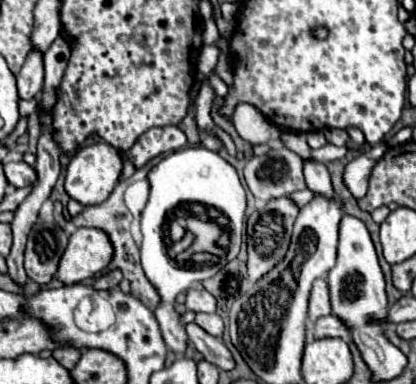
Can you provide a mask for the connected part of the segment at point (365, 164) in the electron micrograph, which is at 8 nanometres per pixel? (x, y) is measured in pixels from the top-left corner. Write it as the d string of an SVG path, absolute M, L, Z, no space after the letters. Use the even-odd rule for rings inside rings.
M380 142L376 146L372 146L372 150L360 154L358 158L354 158L352 162L346 164L344 174L342 174L342 182L344 186L352 192L354 198L362 198L368 190L368 176L372 166L376 164L376 160L382 158L382 154L386 152L386 144Z

